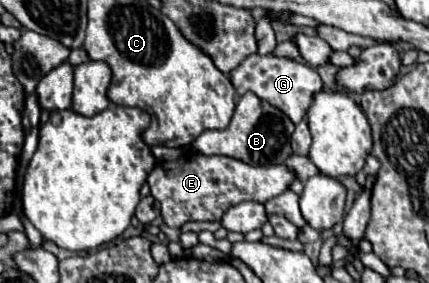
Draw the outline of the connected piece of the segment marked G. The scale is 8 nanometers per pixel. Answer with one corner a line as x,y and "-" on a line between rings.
275,54
247,56
235,70
231,70
229,78
231,78
237,94
245,94
245,92
257,94
265,102
271,102
271,106
283,110
283,114
287,114
293,124
297,124
305,116
307,108
311,106
313,94
323,88
317,70
313,70
307,64
289,60
289,58
279,58

